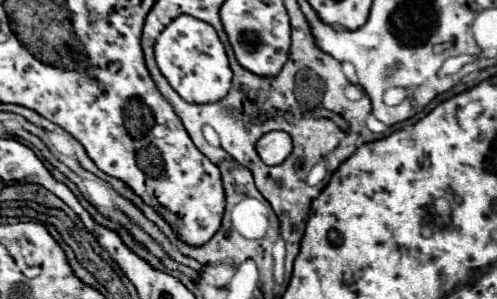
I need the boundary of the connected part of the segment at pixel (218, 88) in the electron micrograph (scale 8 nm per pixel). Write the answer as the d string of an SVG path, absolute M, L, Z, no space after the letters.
M182 14L162 30L154 50L160 72L182 100L190 104L214 104L228 94L232 70L228 66L226 50L210 24Z

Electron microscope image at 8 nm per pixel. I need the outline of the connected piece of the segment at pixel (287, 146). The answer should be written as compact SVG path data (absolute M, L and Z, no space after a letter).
M268 132L258 140L256 150L266 166L276 166L290 156L292 140L286 132Z

